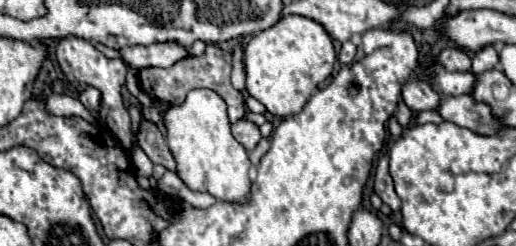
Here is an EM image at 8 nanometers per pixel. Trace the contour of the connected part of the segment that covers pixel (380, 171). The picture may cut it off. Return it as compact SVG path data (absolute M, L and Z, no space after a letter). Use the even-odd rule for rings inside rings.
M381 155L379 165L377 165L377 175L375 175L375 193L381 197L385 205L391 207L391 211L401 209L401 199L397 197L393 189L393 179L389 175L389 155Z

